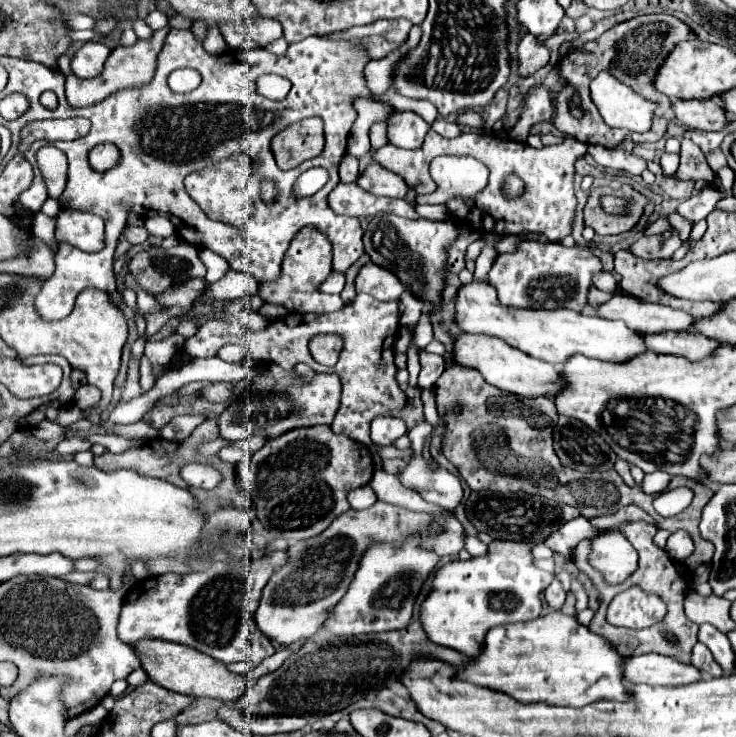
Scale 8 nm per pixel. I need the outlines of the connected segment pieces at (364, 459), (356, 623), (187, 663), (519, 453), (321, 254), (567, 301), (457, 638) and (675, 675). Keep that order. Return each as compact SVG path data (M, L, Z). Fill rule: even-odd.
M328 425L300 427L272 437L260 451L238 463L238 487L250 495L258 521L272 537L302 541L320 535L340 513L348 511L348 491L366 485L374 461L362 443L336 435Z
M408 539L402 551L396 551L390 545L370 547L360 561L346 597L338 603L324 627L344 637L404 629L410 623L412 607L420 593L420 587L428 573L436 567L438 559L440 557L436 553L422 551L418 547L418 539Z
M144 639L136 645L136 653L142 661L142 669L146 669L148 677L158 683L160 687L190 695L190 697L210 697L218 699L222 703L236 703L244 691L246 691L246 675L238 675L226 669L224 663L194 651L192 647L170 643L170 641L158 641L158 639Z
M450 365L434 385L436 393L436 407L440 417L444 419L444 435L442 435L442 453L448 461L452 461L466 485L472 491L526 491L530 495L544 495L554 501L562 501L566 505L576 505L580 511L588 511L590 515L604 515L614 513L624 505L638 505L646 513L650 513L660 529L676 531L686 529L696 545L696 551L688 557L688 561L674 562L676 569L684 575L692 573L698 563L710 563L714 555L714 545L706 541L700 531L700 513L702 507L712 499L712 491L692 481L694 499L690 507L674 517L662 517L654 511L650 495L646 495L640 487L628 487L620 475L610 469L604 473L580 473L569 467L563 467L552 449L552 431L558 421L556 407L546 397L524 399L514 393L498 391L484 383L482 375L474 369L466 369L460 365ZM454 407L462 407L462 411L454 411Z
M304 227L298 231L298 237L292 239L281 264L280 279L270 285L260 287L260 297L268 303L284 305L288 311L306 311L306 313L330 313L338 311L344 303L338 295L326 295L320 291L320 285L332 273L332 247L330 239L320 233L316 227Z
M524 240L516 253L498 255L488 277L498 289L498 299L508 307L528 309L572 309L582 311L588 305L588 289L592 285L592 273L602 271L600 259L586 247L562 247L558 243L541 243Z
M492 541L488 545L488 553L482 557L470 557L466 561L454 559L442 565L434 575L432 591L426 595L424 603L420 605L420 623L428 639L436 645L456 649L462 655L470 657L480 651L484 635L490 627L536 619L542 611L542 591L546 583L552 583L552 575L544 575L538 567L534 567L532 547L534 547L532 543Z
M646 653L624 659L622 679L626 679L626 685L646 683L646 685L676 687L698 681L700 671L694 665L684 665L676 659L658 653Z

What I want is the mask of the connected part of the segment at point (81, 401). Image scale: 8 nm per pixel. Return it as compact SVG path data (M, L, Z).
M83 385L76 391L74 404L80 409L97 405L100 399L99 389L91 385Z

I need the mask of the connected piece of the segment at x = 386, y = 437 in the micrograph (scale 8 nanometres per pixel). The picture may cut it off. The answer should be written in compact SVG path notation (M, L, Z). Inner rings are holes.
M378 417L371 422L370 431L370 438L374 444L391 445L400 435L408 433L408 427L400 417Z

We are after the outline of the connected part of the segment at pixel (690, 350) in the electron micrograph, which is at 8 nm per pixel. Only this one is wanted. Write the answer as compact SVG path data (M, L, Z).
M664 331L658 335L644 335L644 339L646 339L646 351L682 355L690 361L704 359L716 347L720 347L718 341L688 331Z

